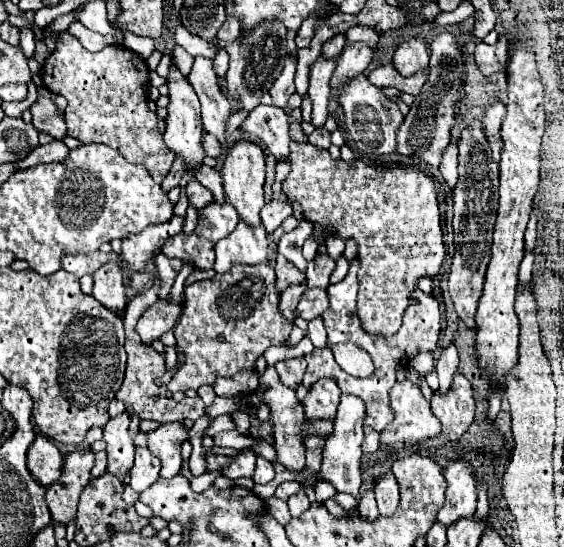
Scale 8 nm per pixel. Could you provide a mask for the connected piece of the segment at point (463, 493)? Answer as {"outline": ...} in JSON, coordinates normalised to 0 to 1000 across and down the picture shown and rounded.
{"outline":[[[805,843],[784,857],[794,894],[791,920],[777,934],[777,952],[798,963],[816,945],[837,945],[844,934],[844,879],[837,857],[823,843]]]}

